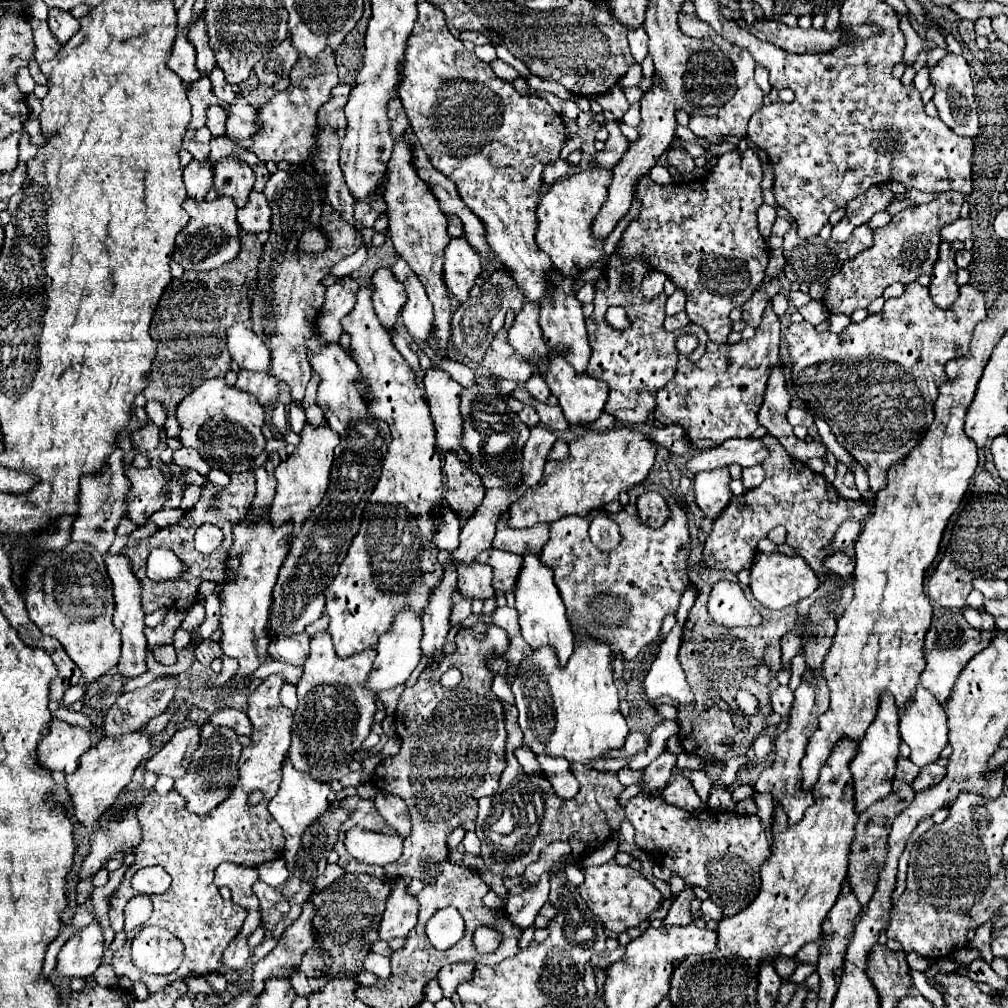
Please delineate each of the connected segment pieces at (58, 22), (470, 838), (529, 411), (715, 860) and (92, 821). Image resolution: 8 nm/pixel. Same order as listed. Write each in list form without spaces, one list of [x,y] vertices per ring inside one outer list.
[[[59,8],[49,10],[47,22],[51,32],[61,44],[65,44],[79,30],[79,18],[75,18],[69,10],[59,10]]]
[[[465,832],[465,838],[461,842],[465,846],[465,852],[469,854],[479,854],[481,852],[481,844],[479,844],[479,838],[475,832]]]
[[[525,404],[525,406],[523,406],[523,410],[519,412],[519,418],[521,418],[521,422],[525,422],[529,428],[539,424],[539,416],[537,416],[535,408],[533,408],[533,406],[527,406],[527,404]]]
[[[639,794],[625,804],[625,812],[627,820],[635,828],[637,846],[645,850],[659,866],[665,866],[673,874],[679,874],[687,884],[705,888],[709,892],[709,898],[723,910],[723,916],[735,916],[755,900],[761,886],[759,868],[769,858],[769,840],[757,816],[717,810],[687,812],[665,802],[661,794]]]
[[[131,732],[125,734],[121,740],[111,740],[103,738],[97,746],[93,746],[85,756],[79,760],[79,770],[75,774],[69,774],[67,780],[67,790],[73,802],[73,816],[79,820],[79,824],[87,828],[97,828],[101,816],[115,804],[123,788],[131,782],[133,772],[141,758],[149,752],[151,740],[143,732]]]

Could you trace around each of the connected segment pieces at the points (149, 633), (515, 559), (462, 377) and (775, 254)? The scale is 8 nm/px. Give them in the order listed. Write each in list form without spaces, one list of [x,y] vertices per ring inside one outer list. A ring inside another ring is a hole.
[[[169,612],[159,626],[146,627],[145,636],[147,644],[149,644],[149,652],[153,652],[153,648],[157,648],[157,646],[173,644],[173,634],[179,628],[179,624],[183,622],[183,618],[185,618],[185,612]]]
[[[487,550],[479,554],[477,560],[481,564],[489,564],[493,568],[493,584],[495,592],[515,592],[517,588],[517,572],[521,572],[521,556],[509,554],[501,550]]]
[[[424,342],[417,343],[434,364],[441,366],[443,370],[450,374],[453,380],[461,384],[464,388],[471,388],[476,384],[474,381],[474,373],[469,367],[463,363],[451,361],[447,358],[442,359],[432,348],[429,347],[429,345],[424,344]]]
[[[780,248],[771,251],[769,263],[765,271],[766,276],[769,278],[775,278],[784,275],[784,265],[785,259],[783,256],[783,250]]]

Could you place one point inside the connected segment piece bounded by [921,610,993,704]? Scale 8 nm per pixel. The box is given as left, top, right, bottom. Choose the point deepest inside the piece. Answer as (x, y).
(950, 643)

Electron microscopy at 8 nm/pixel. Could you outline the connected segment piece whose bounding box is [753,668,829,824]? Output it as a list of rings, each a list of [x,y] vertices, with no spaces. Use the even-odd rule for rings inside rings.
[[[823,668],[813,672],[813,676],[809,680],[805,680],[805,676],[801,676],[801,684],[795,690],[795,700],[793,700],[793,706],[791,706],[791,712],[789,712],[789,726],[781,736],[775,738],[775,760],[769,768],[765,768],[759,774],[759,778],[753,786],[755,792],[759,792],[759,794],[767,792],[767,794],[773,796],[775,806],[783,808],[783,812],[789,818],[789,824],[801,822],[805,810],[815,804],[813,794],[807,792],[807,790],[801,790],[799,762],[805,756],[805,748],[807,748],[807,742],[809,742],[811,734],[817,730],[817,718],[827,708],[829,708],[829,688],[827,688],[827,680],[823,676]]]

